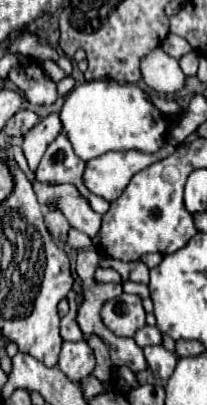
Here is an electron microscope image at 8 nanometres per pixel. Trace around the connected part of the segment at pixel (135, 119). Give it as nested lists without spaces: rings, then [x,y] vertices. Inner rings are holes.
[[[115,80],[85,82],[73,88],[73,92],[65,98],[59,118],[75,154],[85,162],[111,150],[157,152],[167,138],[165,114],[137,84],[117,84]]]

